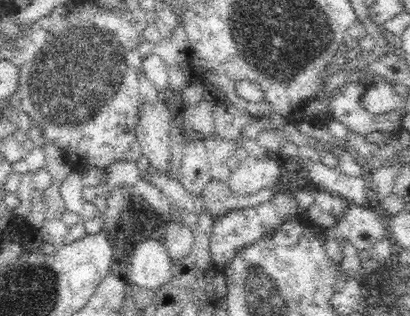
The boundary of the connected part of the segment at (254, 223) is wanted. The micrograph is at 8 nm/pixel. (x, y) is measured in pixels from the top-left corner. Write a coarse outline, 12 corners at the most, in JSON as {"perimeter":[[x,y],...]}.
{"perimeter":[[291,192],[216,216],[210,255],[218,272],[306,212]]}

